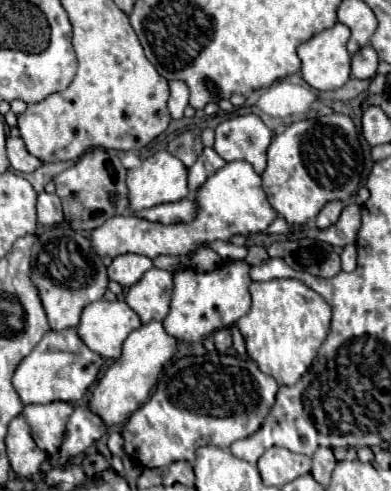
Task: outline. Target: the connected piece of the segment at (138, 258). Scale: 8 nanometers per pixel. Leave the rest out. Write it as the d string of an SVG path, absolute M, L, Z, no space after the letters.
M127 253L127 255L119 255L113 259L113 263L109 265L109 279L111 281L117 281L119 285L123 287L131 287L135 285L143 273L147 269L153 267L153 261L145 255L133 255L133 253Z

